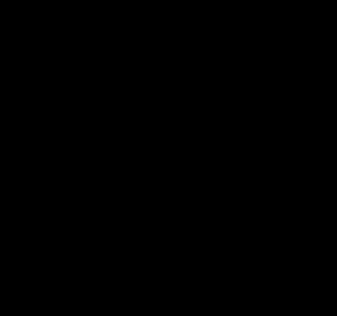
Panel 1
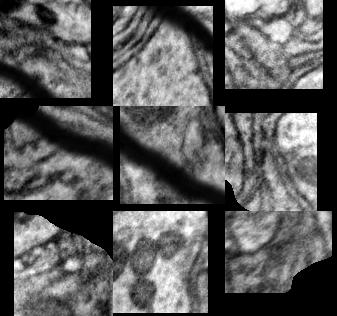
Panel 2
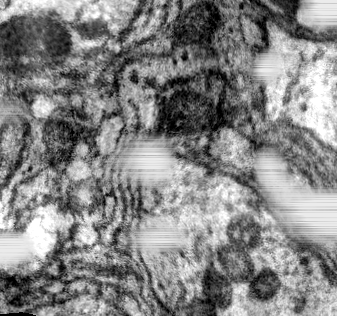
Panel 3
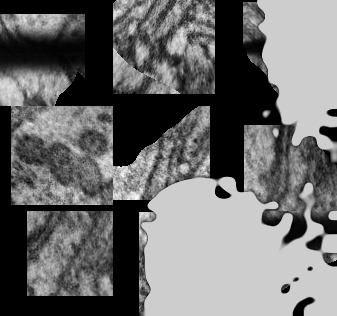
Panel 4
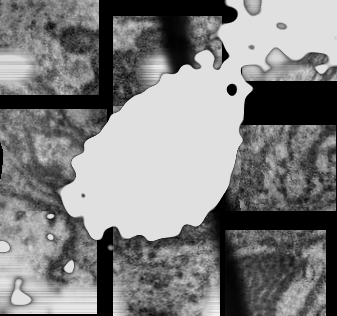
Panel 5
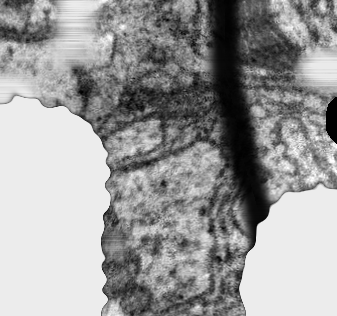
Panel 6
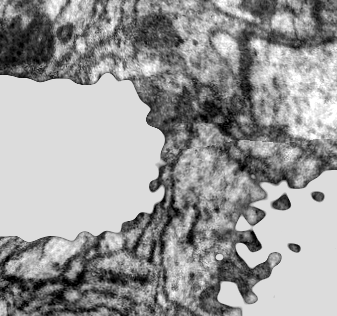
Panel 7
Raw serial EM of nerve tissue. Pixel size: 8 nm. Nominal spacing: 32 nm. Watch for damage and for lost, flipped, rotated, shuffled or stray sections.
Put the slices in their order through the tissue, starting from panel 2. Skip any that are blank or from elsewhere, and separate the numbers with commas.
2, 3, 7, 4, 6, 5

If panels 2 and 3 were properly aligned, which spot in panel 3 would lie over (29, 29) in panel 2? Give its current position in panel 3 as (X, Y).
(95, 54)

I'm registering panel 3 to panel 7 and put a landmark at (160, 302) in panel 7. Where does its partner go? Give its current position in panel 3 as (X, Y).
(146, 297)

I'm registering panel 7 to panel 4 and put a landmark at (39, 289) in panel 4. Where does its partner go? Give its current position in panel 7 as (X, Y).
(201, 128)

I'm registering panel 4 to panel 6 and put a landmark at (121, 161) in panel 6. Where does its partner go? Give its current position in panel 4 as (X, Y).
(48, 235)

